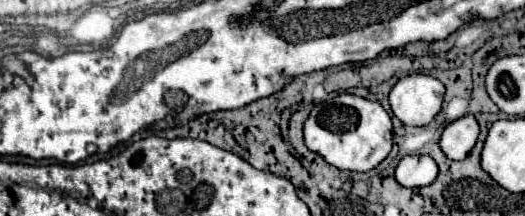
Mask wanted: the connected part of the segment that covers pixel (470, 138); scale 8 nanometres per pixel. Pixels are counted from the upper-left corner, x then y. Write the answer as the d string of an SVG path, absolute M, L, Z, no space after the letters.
M464 115L456 121L452 121L450 125L446 125L442 137L440 137L440 149L444 151L444 155L448 159L464 159L470 149L474 147L476 139L478 139L478 123L474 119L474 115Z

